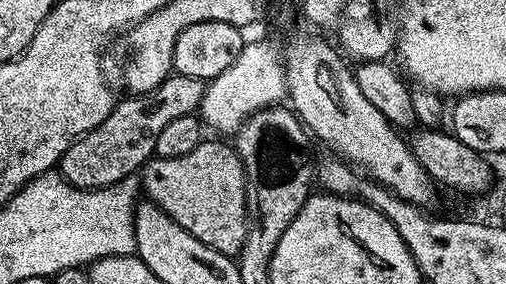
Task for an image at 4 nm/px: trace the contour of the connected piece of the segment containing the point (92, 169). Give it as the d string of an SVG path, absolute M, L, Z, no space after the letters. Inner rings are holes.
M171 73L155 90L147 94L130 94L126 98L119 97L114 103L112 112L96 124L83 138L77 138L64 152L60 163L60 173L67 182L71 182L81 190L99 190L102 186L116 186L127 181L129 174L137 175L142 167L155 157L156 139L160 131L172 120L180 116L195 113L202 105L202 97L206 91L206 82L201 78Z

